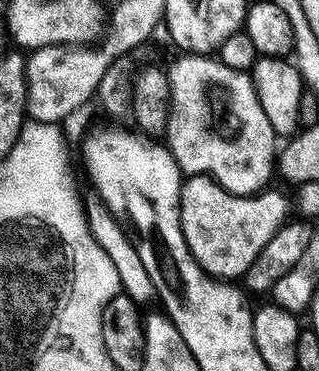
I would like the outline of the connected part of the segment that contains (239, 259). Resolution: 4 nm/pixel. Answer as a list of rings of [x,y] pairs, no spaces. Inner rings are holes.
[[[193,175],[182,180],[179,189],[179,224],[183,230],[183,236],[187,242],[187,247],[189,250],[191,250],[191,255],[194,256],[195,260],[197,260],[198,263],[200,263],[200,265],[204,267],[204,269],[207,270],[210,275],[214,275],[220,279],[226,279],[228,281],[238,280],[238,275],[239,278],[246,276],[249,265],[253,265],[253,261],[261,253],[261,249],[265,249],[265,245],[273,237],[273,233],[278,231],[280,226],[283,225],[286,218],[284,215],[287,211],[287,207],[289,211],[288,196],[286,199],[285,196],[278,195],[277,192],[271,190],[272,189],[264,190],[258,197],[255,195],[234,195],[232,191],[226,191],[226,189],[224,189],[220,183],[215,182],[215,180],[209,175]]]

